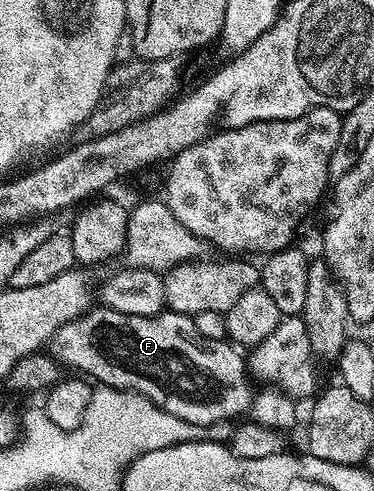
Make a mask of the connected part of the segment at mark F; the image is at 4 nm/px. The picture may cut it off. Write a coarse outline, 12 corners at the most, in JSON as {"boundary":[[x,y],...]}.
{"boundary":[[90,307],[47,349],[196,425],[255,392],[238,346],[185,313]]}

